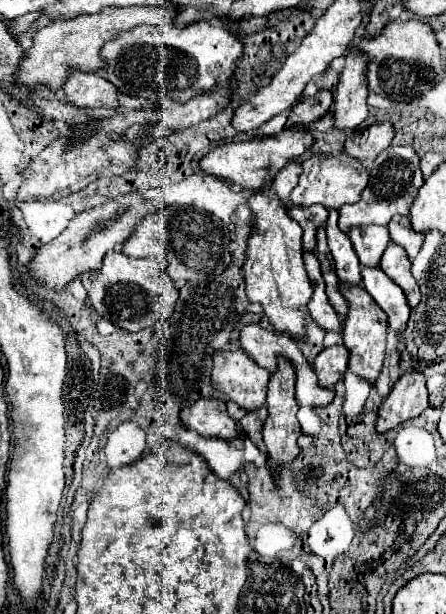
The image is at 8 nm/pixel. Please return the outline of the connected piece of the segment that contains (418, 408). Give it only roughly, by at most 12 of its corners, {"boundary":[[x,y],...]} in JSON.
{"boundary":[[404,373],[380,405],[386,433],[428,409],[426,377]]}

